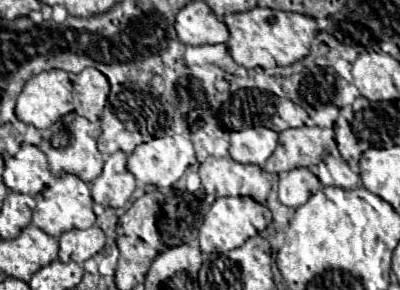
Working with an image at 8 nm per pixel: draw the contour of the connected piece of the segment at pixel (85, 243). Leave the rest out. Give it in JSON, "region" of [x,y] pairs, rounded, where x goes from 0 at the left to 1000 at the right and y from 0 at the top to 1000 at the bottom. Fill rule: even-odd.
{"region":[[[235,779],[215,793],[175,793],[150,814],[150,903],[215,903],[235,876],[245,876],[265,841],[260,800]]]}

